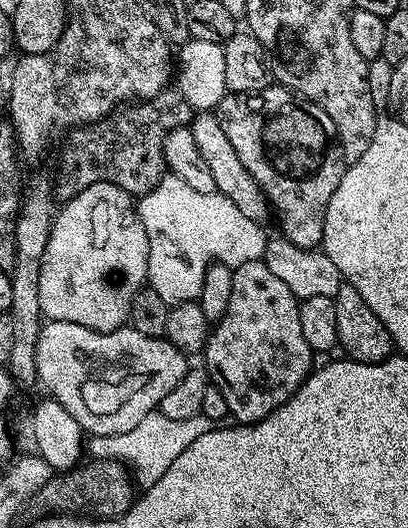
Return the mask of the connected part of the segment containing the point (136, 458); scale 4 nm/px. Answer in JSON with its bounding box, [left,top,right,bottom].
[88,412,212,488]

